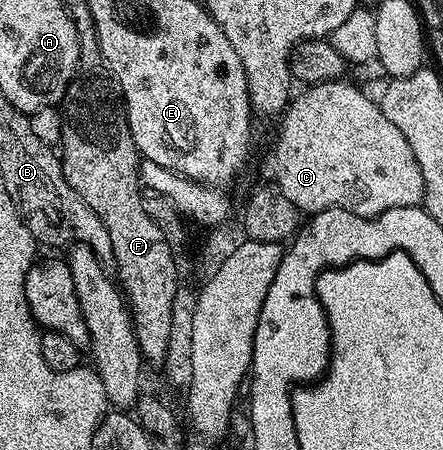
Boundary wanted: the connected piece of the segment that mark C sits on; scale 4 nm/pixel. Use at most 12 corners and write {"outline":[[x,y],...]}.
{"outline":[[356,85],[291,99],[273,179],[302,214],[419,207],[412,146]]}

